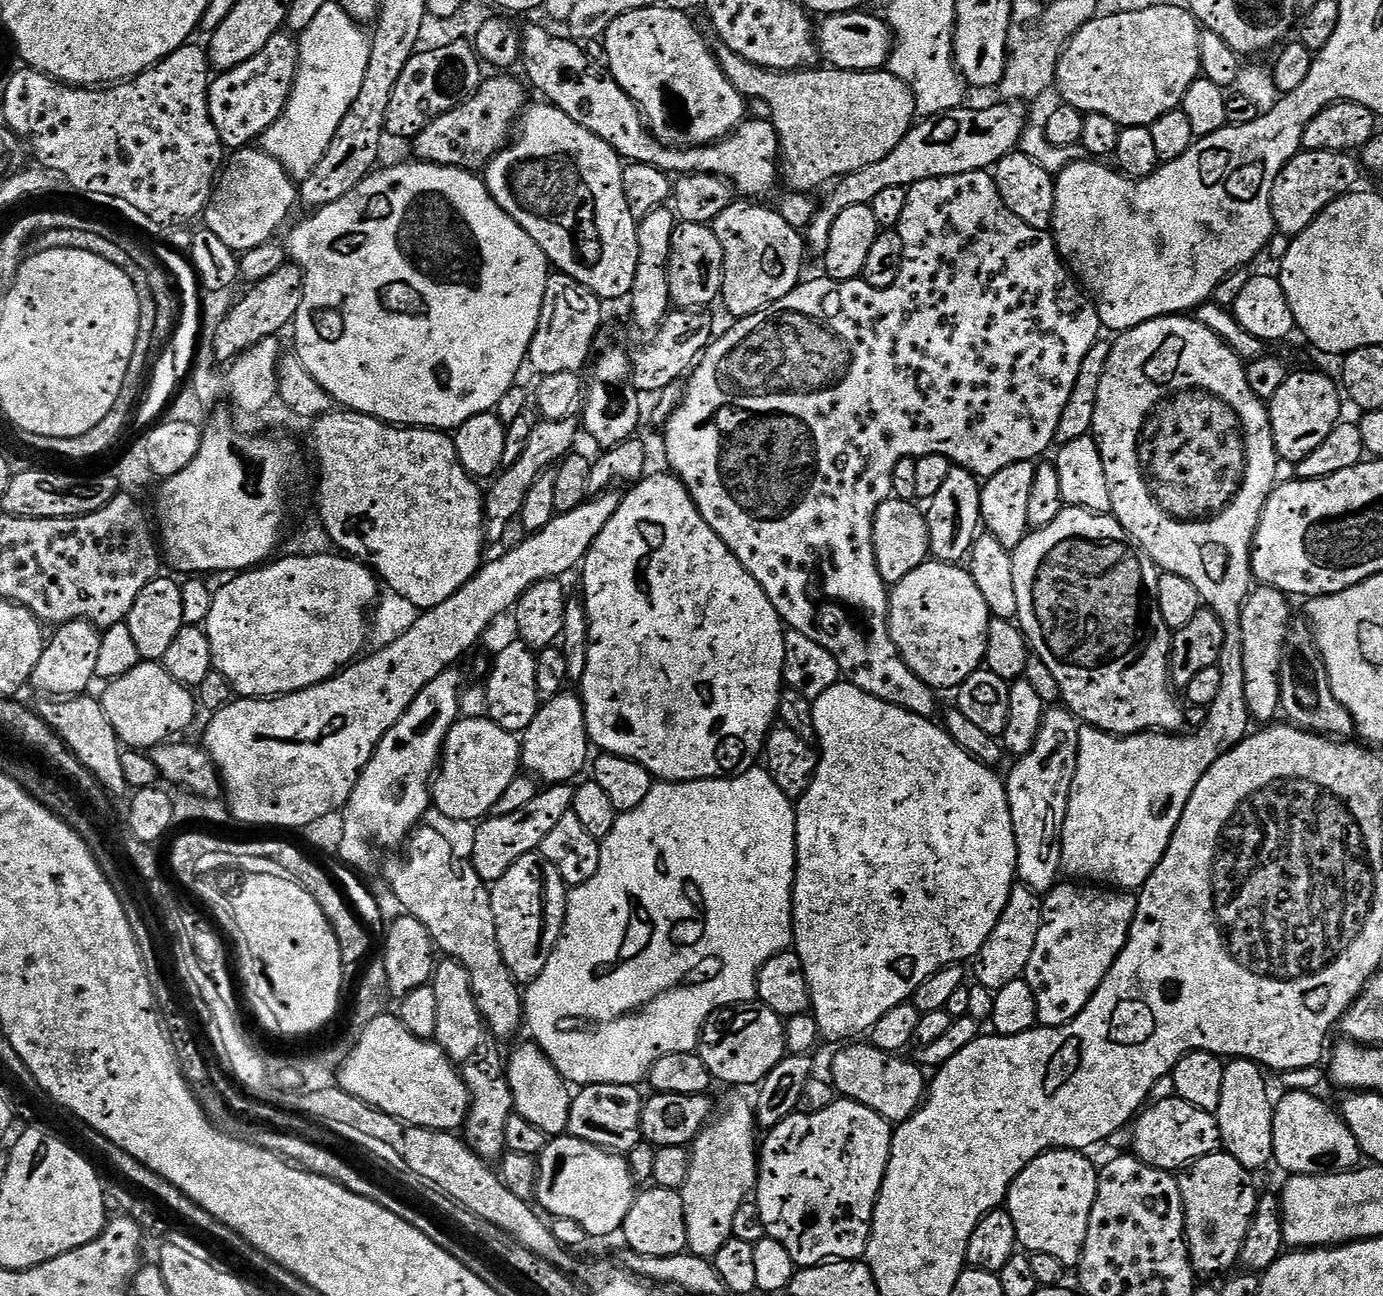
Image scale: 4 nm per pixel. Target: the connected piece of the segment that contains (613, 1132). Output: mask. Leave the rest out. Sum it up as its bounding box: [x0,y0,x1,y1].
[568,1084,646,1154]

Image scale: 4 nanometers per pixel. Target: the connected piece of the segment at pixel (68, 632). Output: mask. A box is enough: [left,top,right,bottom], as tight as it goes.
[30,620,101,698]

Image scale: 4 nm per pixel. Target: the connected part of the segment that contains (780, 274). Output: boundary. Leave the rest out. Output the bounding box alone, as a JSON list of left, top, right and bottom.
[711,199,806,318]

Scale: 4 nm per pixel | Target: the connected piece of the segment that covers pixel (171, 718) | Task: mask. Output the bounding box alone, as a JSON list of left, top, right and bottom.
[99,662,196,750]

